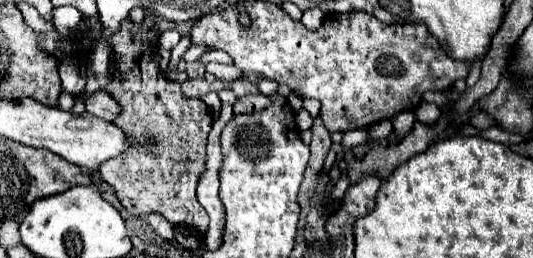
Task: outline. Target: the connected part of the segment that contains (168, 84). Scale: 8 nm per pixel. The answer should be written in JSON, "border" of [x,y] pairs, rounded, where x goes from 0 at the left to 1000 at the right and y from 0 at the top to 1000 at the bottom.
{"border":[[[278,62],[266,101],[248,101],[240,70],[229,85],[221,140],[214,140],[214,155],[206,155],[210,202],[214,202],[214,302],[199,333],[199,357],[206,349],[210,372],[229,411],[229,434],[225,434],[221,465],[214,465],[214,473],[225,481],[229,504],[244,512],[244,519],[281,512],[281,527],[300,535],[300,574],[296,574],[296,589],[244,581],[221,612],[199,620],[188,643],[188,682],[195,705],[203,705],[218,736],[218,760],[225,767],[225,783],[248,837],[274,837],[274,829],[296,822],[326,876],[353,876],[353,884],[364,884],[383,907],[390,884],[390,829],[368,767],[368,721],[386,659],[386,550],[390,550],[390,519],[398,504],[402,465],[398,465],[394,419],[379,388],[349,380],[338,357],[334,318],[323,318],[296,279],[296,264],[285,240],[293,186],[266,163],[274,147],[274,124],[285,109],[289,109],[289,62]]]}

